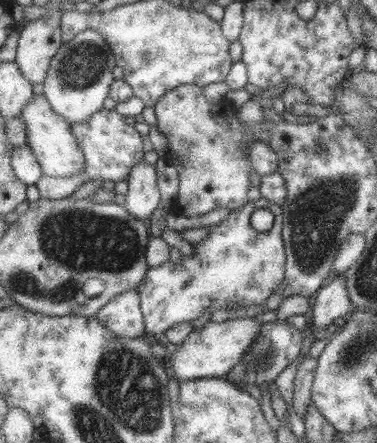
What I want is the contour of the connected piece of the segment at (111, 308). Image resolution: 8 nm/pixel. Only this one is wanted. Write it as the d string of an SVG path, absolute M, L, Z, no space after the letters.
M137 288L115 296L100 309L97 317L119 337L148 337L142 297Z

